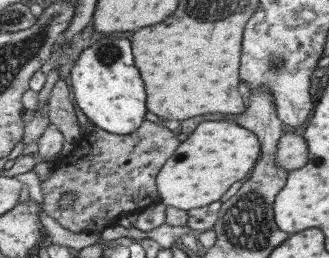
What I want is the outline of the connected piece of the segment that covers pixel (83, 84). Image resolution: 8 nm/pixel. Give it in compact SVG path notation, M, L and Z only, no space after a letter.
M101 34L75 61L70 72L73 96L85 116L99 128L113 134L135 132L145 120L145 90L139 70L133 64L131 44L127 38Z

